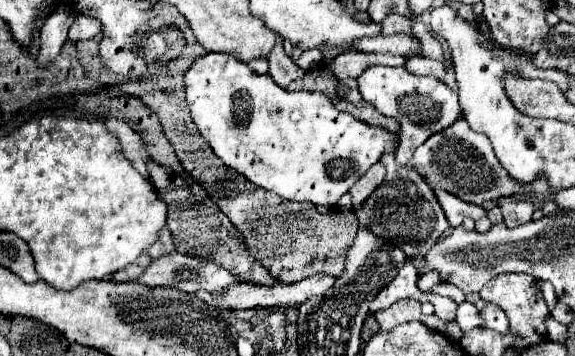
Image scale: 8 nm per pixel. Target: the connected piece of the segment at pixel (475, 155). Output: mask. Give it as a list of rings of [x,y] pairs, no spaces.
[[[458,119],[450,125],[448,133],[434,133],[424,145],[420,145],[414,153],[416,171],[448,193],[460,197],[462,201],[482,205],[486,201],[496,201],[502,195],[516,195],[522,183],[512,179],[508,171],[496,159],[490,141],[484,133],[476,133],[464,119]]]

